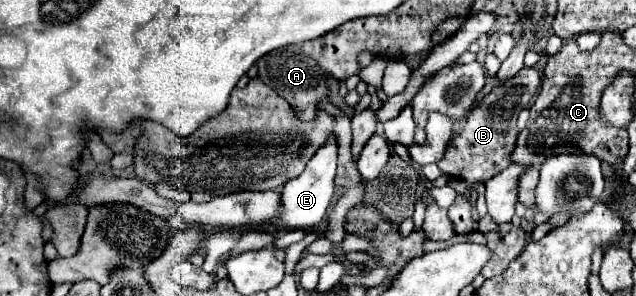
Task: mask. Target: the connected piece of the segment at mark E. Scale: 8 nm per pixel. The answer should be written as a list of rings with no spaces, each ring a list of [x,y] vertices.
[[[331,134],[327,138],[327,142],[323,142],[323,146],[309,160],[309,164],[305,166],[301,176],[297,176],[285,184],[285,188],[281,192],[283,208],[281,208],[281,214],[273,220],[273,224],[291,226],[291,228],[311,228],[311,226],[321,224],[327,214],[329,200],[335,192],[335,186],[333,186],[335,168],[337,168],[337,138]]]

